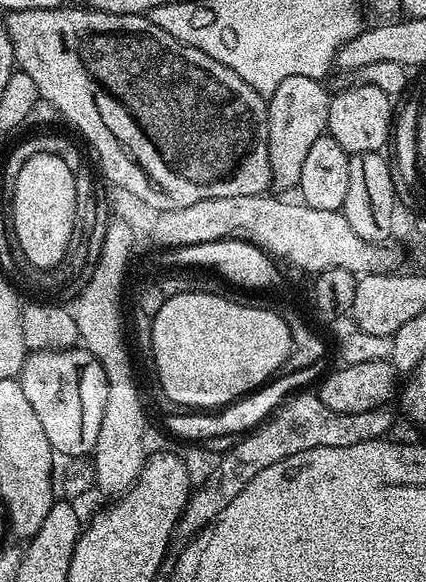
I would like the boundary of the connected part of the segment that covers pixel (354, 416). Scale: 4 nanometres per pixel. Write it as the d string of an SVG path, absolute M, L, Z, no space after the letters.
M301 391L290 396L264 424L246 432L240 438L242 441L220 458L220 465L212 478L190 492L189 502L173 529L171 545L174 550L184 549L201 530L206 529L214 520L215 510L219 511L231 503L231 499L235 499L235 495L239 495L239 491L243 491L243 487L247 487L247 483L251 483L263 467L271 467L271 463L279 463L279 459L287 459L287 455L295 455L311 447L355 447L355 443L375 441L384 438L388 434L385 432L393 425L388 408L378 407L362 413L336 413L321 401L316 392L311 392Z

